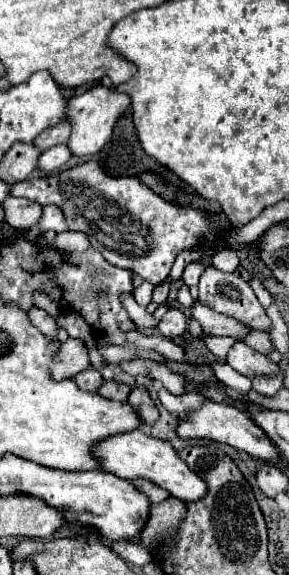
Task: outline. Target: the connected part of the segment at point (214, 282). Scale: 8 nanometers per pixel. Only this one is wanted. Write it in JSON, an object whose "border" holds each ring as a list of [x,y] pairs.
{"border":[[[208,267],[202,277],[200,277],[200,295],[198,299],[208,305],[210,309],[218,311],[218,313],[224,313],[228,317],[234,317],[238,319],[244,327],[248,329],[258,329],[258,331],[270,331],[272,329],[272,321],[268,319],[264,307],[260,305],[260,301],[256,299],[254,291],[250,289],[250,285],[240,277],[240,275],[234,275],[234,273],[222,273],[218,271],[216,267]]]}

